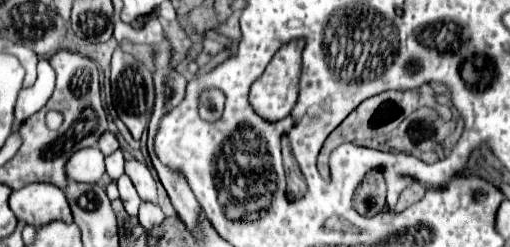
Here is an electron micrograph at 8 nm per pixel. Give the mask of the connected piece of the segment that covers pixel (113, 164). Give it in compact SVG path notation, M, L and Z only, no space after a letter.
M117 149L115 153L109 153L109 155L105 157L107 175L109 175L113 181L117 181L117 179L123 175L123 163L125 163L125 159L123 159L123 151L121 151L121 149Z

